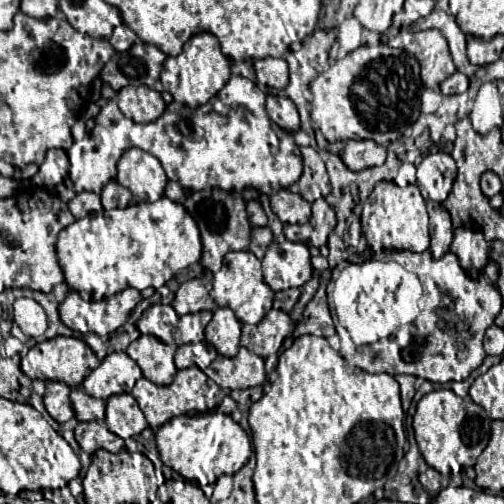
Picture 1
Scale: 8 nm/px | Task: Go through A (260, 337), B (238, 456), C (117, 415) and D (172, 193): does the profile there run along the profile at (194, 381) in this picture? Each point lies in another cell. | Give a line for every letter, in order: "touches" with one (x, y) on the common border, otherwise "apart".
A: apart
B: touches (182, 415)
C: touches (139, 408)
D: apart

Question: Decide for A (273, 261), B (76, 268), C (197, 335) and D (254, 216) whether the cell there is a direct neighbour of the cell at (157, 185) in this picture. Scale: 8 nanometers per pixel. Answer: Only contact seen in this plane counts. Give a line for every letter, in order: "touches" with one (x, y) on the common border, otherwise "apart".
A: apart
B: touches (155, 200)
C: apart
D: apart

